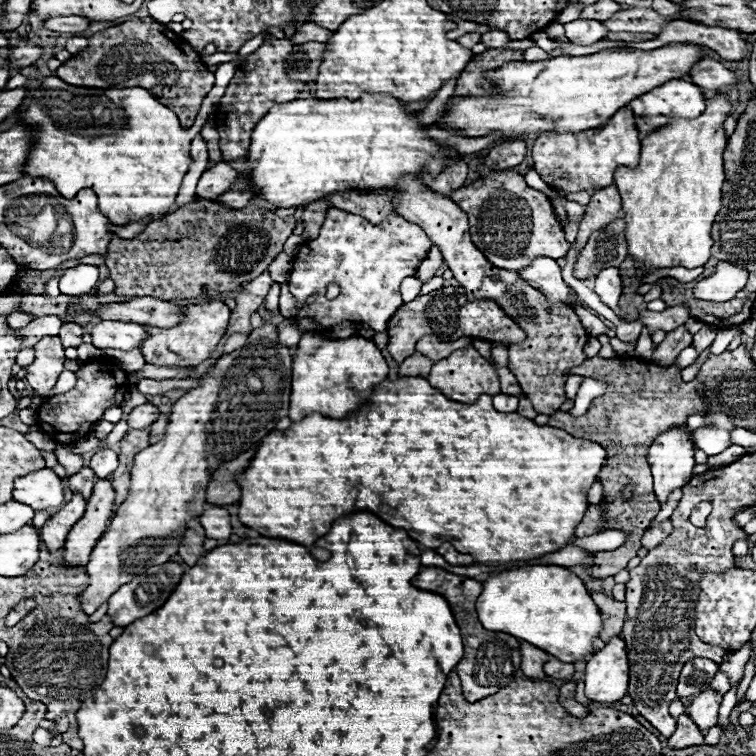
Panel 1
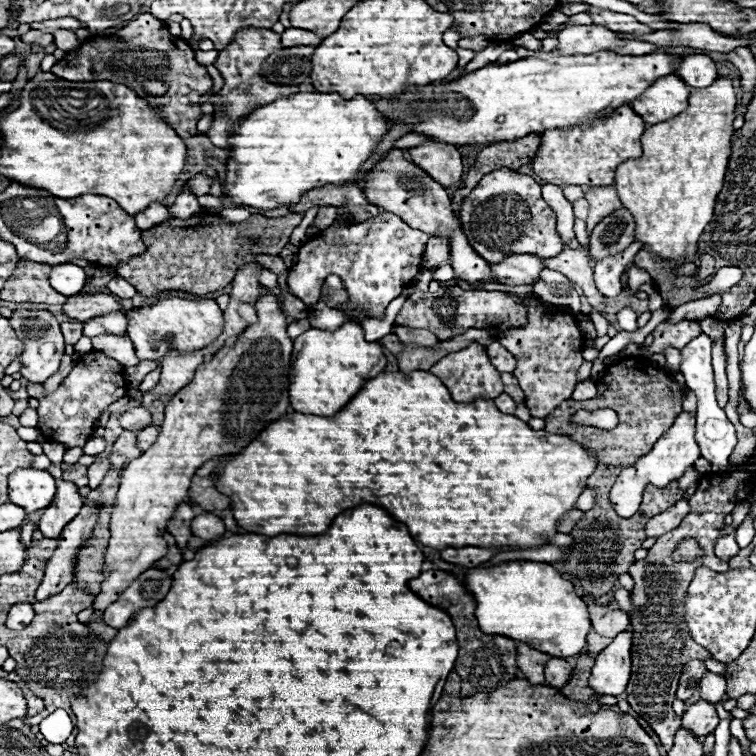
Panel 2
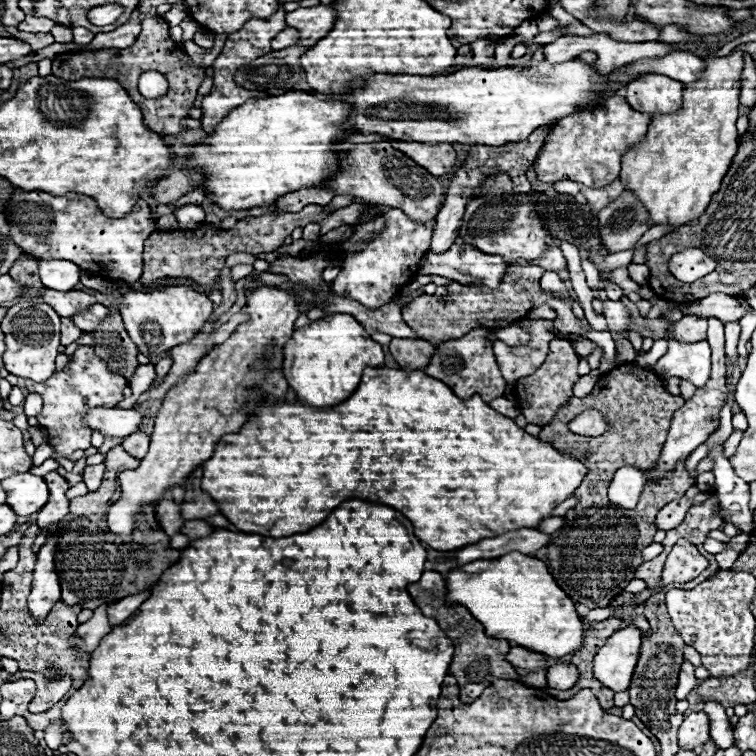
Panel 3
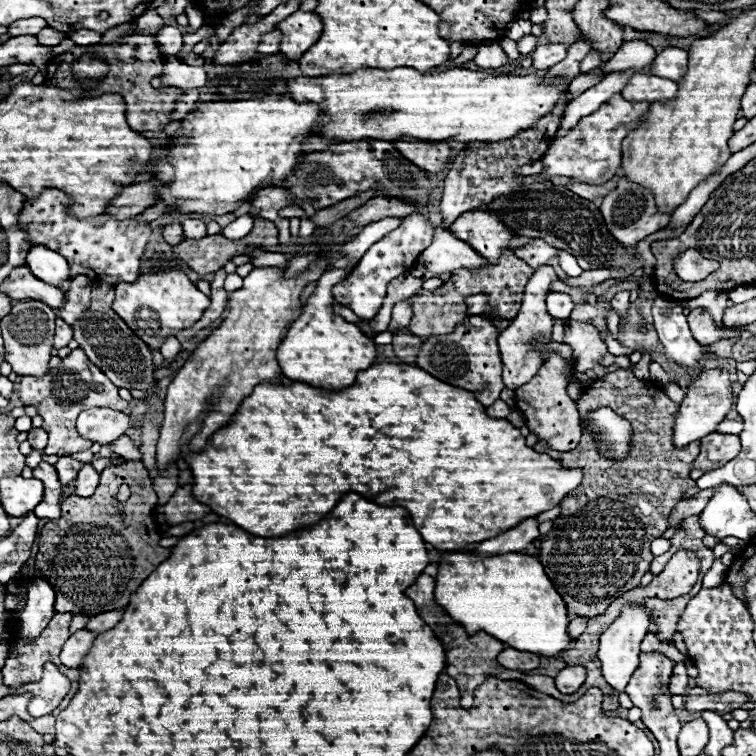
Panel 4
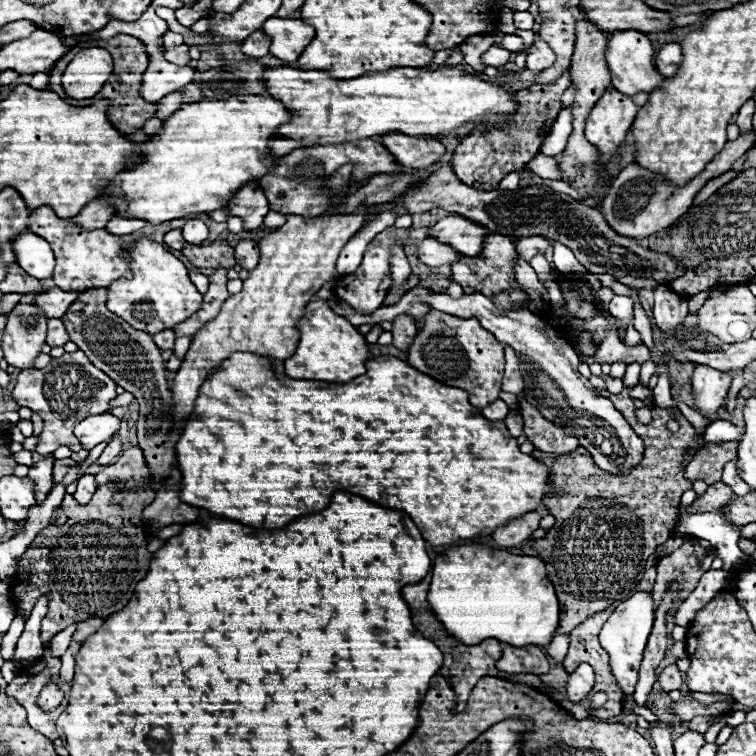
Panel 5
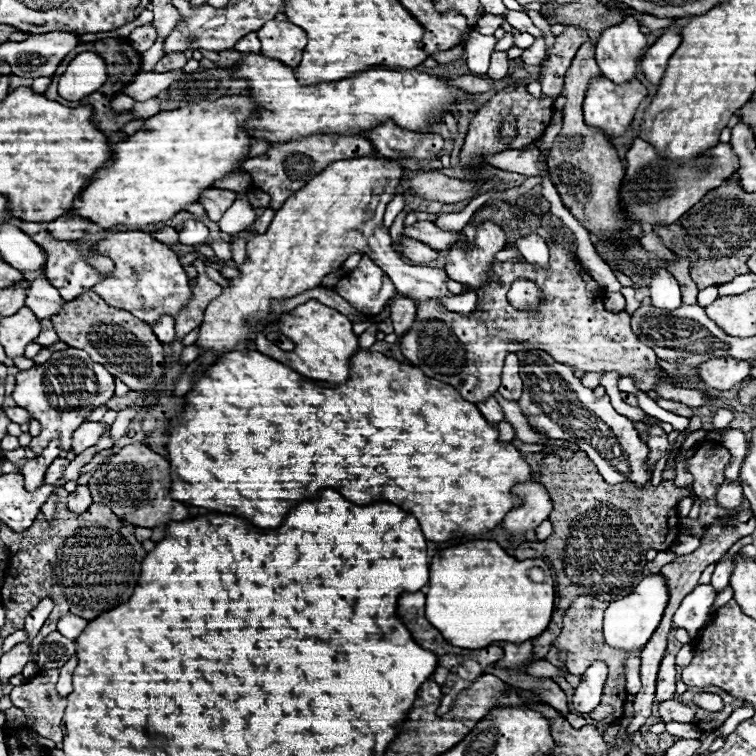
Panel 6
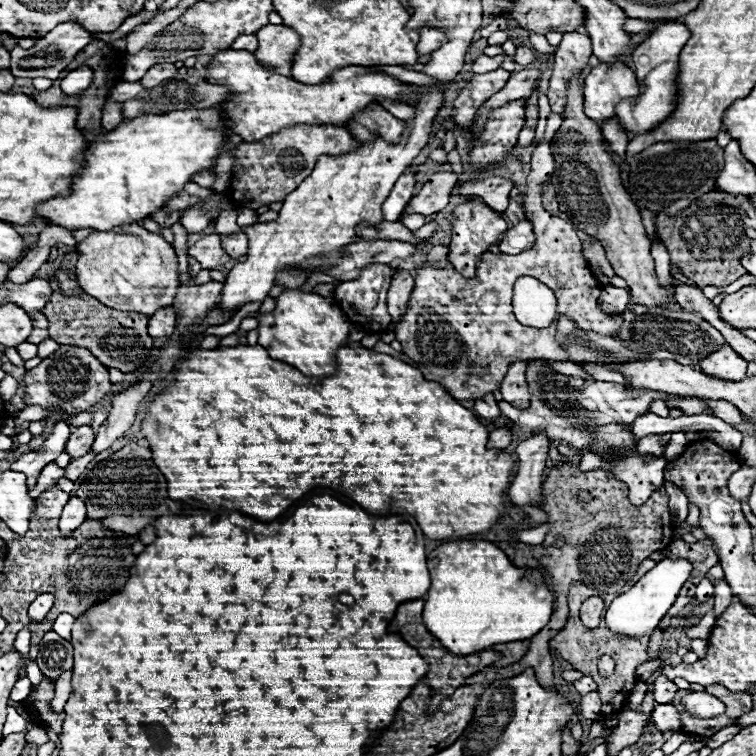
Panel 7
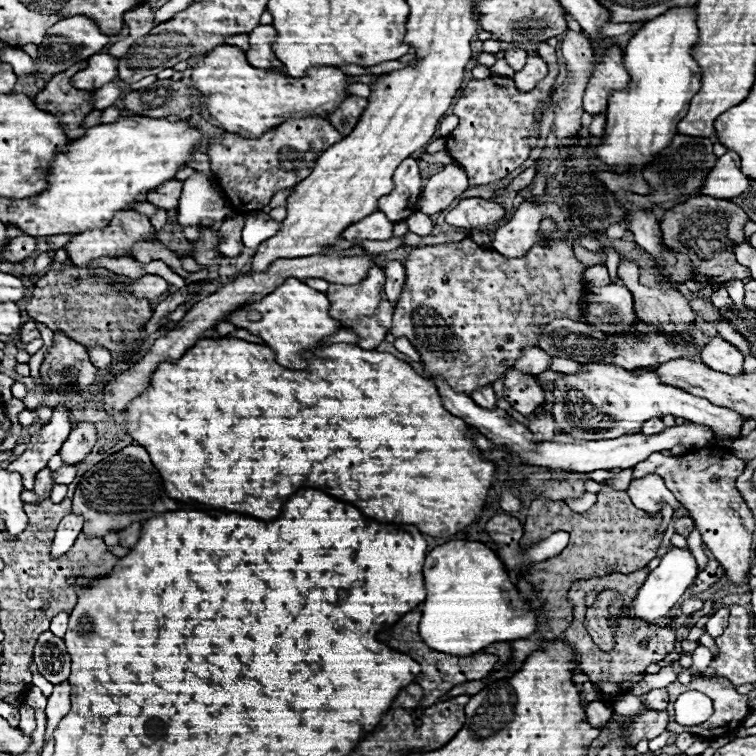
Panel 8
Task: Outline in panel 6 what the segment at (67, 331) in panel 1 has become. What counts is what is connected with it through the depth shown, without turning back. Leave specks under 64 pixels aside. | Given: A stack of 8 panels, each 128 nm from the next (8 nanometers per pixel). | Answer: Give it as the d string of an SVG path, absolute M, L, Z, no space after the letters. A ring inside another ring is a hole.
M42 320L42 332L40 332L40 336L34 340L34 342L38 342L38 344L42 344L42 346L50 346L50 344L54 344L54 342L58 342L60 338L56 336L56 332L54 332L54 328L52 328L52 322L50 320Z

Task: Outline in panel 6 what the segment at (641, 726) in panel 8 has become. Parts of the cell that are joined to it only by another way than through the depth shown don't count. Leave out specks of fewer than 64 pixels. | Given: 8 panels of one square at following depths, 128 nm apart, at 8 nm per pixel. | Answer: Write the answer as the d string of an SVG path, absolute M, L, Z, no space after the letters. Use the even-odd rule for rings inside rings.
M666 700L660 704L660 718L662 720L676 720L676 722L694 722L694 710L680 700Z

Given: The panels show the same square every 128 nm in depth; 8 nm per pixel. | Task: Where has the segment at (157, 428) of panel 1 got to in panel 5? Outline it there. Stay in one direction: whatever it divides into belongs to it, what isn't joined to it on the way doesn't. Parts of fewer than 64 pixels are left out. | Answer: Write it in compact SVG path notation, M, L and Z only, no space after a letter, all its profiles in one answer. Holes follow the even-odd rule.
M114 436L114 438L112 438L112 442L104 448L102 456L98 458L98 464L110 464L110 460L112 460L112 458L116 458L120 452L122 452L122 442L120 442L120 438L118 438L118 436Z

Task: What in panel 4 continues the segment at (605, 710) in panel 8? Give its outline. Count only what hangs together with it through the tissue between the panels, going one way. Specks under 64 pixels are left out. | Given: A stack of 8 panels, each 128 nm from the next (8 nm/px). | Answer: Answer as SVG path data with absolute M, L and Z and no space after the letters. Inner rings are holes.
M566 666L562 668L554 682L556 682L556 688L564 694L574 694L586 680L586 668L584 666Z

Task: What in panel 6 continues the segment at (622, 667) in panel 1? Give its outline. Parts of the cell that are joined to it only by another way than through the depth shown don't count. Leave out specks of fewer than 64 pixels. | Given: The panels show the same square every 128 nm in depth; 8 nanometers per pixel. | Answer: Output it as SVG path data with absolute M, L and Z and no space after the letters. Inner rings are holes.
M656 574L656 576L644 578L634 588L632 594L624 596L622 600L612 602L604 612L604 642L610 648L628 652L624 670L626 670L626 690L630 696L634 696L640 690L640 674L638 674L640 672L640 656L638 654L644 648L644 644L650 640L656 626L660 624L666 604L668 604L668 588L666 588L664 578L660 574Z

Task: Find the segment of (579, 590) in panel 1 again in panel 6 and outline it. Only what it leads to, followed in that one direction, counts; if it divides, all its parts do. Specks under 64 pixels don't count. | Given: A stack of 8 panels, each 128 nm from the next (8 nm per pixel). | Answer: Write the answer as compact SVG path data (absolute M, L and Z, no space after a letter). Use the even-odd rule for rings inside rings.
M470 540L440 550L430 562L426 592L428 622L458 648L480 650L494 642L520 644L540 636L554 611L554 586L532 582L528 570L546 564L538 558L516 560L492 540Z

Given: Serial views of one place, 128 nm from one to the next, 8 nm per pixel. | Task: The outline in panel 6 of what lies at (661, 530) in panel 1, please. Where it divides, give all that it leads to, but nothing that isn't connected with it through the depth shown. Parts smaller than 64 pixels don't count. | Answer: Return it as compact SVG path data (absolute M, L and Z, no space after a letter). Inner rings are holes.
M724 480L724 484L720 484L720 488L716 490L716 502L722 508L736 508L736 506L740 506L744 502L744 494L742 494L740 482Z

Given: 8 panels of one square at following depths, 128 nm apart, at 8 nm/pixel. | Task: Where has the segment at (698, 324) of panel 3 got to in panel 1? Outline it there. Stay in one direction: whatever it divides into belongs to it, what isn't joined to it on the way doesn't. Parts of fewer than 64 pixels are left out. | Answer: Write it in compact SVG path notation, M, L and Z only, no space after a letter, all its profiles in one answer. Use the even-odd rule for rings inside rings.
M682 326L666 334L666 338L654 348L652 362L658 366L672 366L678 354L692 344L692 334Z

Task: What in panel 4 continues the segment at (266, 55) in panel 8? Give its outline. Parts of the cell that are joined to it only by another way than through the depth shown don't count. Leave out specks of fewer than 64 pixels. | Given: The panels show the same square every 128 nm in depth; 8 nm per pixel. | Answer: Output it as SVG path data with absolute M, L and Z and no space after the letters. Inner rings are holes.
M294 12L288 20L278 24L284 38L280 42L280 52L286 54L290 60L298 60L316 40L322 36L324 24L316 12Z

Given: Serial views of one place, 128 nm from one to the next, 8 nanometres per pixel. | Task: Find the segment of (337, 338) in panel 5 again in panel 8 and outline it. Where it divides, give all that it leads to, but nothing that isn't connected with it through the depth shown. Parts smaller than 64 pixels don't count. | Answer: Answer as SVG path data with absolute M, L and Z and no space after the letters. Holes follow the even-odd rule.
M288 278L282 286L278 286L272 294L264 296L260 302L248 304L248 308L240 308L232 312L228 322L236 324L238 328L246 328L254 336L262 338L264 344L268 344L274 354L276 362L294 370L304 370L308 368L308 360L304 358L304 352L316 350L322 346L322 340L336 334L340 330L340 322L330 316L330 302L326 294L312 290L304 282L296 278ZM250 312L260 312L260 320L250 320Z

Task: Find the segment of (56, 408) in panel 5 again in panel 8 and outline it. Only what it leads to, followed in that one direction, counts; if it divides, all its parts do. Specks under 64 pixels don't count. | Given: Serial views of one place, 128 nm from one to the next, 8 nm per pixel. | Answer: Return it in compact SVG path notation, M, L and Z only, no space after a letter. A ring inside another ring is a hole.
M54 334L54 346L44 356L44 362L40 368L40 378L42 378L42 386L46 390L58 392L58 394L70 394L70 392L90 392L92 390L90 386L100 382L100 372L90 362L88 352L82 344L68 340L64 334Z

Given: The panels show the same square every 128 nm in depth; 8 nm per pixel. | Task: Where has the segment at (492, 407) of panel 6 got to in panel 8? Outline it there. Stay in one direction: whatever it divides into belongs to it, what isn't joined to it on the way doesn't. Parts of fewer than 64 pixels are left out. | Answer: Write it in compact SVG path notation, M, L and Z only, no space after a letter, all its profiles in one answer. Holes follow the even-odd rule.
M484 386L484 388L476 390L476 392L472 392L470 398L472 398L480 408L494 408L494 406L496 406L496 396L494 396L492 386Z

